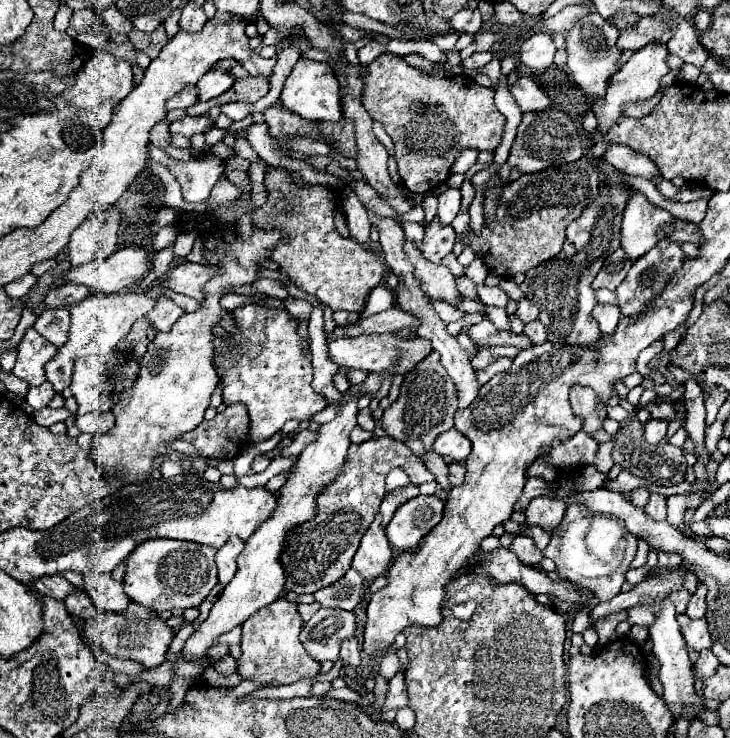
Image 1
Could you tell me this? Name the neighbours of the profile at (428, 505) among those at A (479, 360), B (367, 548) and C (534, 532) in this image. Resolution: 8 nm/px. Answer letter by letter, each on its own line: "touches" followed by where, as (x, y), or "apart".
A: apart
B: touches (389, 541)
C: apart

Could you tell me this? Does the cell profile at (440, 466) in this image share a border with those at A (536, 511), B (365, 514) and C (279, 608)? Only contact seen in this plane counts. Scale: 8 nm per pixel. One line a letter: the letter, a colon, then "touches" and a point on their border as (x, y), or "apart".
A: apart
B: touches (427, 468)
C: apart

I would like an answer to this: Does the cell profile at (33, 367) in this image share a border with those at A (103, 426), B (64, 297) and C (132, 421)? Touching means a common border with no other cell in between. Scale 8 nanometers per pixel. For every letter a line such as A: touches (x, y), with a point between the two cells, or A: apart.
A: apart
B: apart
C: apart

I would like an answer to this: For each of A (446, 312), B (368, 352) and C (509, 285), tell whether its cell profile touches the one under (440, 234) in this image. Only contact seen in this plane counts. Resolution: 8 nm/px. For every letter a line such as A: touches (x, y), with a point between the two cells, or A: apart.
A: apart
B: apart
C: apart

